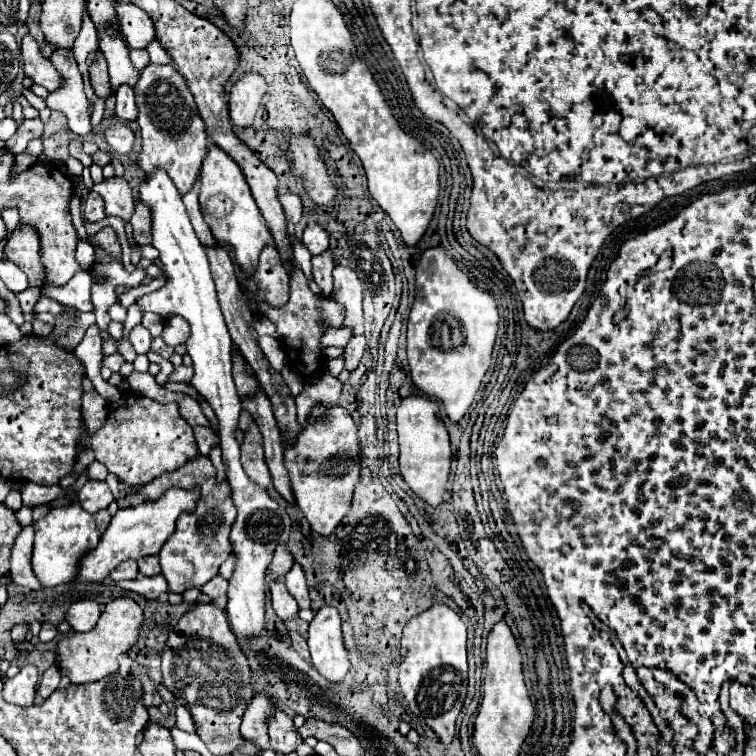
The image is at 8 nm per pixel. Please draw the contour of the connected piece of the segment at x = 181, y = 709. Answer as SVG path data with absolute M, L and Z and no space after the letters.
M179 705L179 707L177 707L175 717L177 717L177 727L179 727L179 729L183 729L183 731L187 731L187 733L195 733L197 725L195 725L195 721L193 721L193 717L191 717L191 713L189 713L189 709L187 709L185 705Z

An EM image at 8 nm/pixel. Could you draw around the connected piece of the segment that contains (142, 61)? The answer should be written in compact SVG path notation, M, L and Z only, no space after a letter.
M133 49L131 51L131 61L139 71L143 71L149 65L149 53L145 49Z

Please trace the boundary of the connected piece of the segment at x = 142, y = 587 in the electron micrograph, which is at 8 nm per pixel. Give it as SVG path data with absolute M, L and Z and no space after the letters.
M157 575L157 577L137 577L137 579L131 579L131 581L119 581L119 583L109 583L109 585L115 585L119 589L125 589L125 591L133 591L133 593L139 593L141 597L145 599L157 599L159 593L167 591L167 583L163 579L163 575Z

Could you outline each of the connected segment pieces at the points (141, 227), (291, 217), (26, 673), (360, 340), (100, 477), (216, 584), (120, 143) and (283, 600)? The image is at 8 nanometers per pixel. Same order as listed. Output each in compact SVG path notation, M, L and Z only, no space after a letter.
M137 203L135 213L131 217L133 225L133 237L137 245L149 245L151 243L151 209L145 203Z
M285 193L279 197L279 201L283 203L283 209L285 209L285 215L287 215L287 221L291 225L295 225L301 215L303 215L303 203L301 203L301 197L295 195L295 193Z
M25 665L15 677L3 681L3 699L7 703L15 703L21 707L33 705L37 681L39 681L37 667Z
M353 335L351 341L345 347L345 353L343 353L343 357L345 357L345 369L347 371L353 371L359 365L365 349L367 349L365 337L363 335Z
M93 461L89 467L87 467L87 479L95 479L95 481L105 481L107 479L107 469L103 467L103 463L99 461Z
M217 575L217 577L213 577L209 583L205 583L205 585L201 587L201 591L203 591L211 601L221 601L221 599L225 599L225 595L227 595L227 581L225 581L221 575Z
M117 123L117 125L113 125L111 129L105 131L105 137L107 137L107 143L111 145L111 149L113 149L117 155L129 155L129 151L133 149L135 135L133 135L133 131L129 129L127 123Z
M271 581L269 583L269 595L271 595L271 605L273 611L281 617L281 619L289 619L295 617L299 607L295 603L295 599L289 595L287 587L283 581Z

